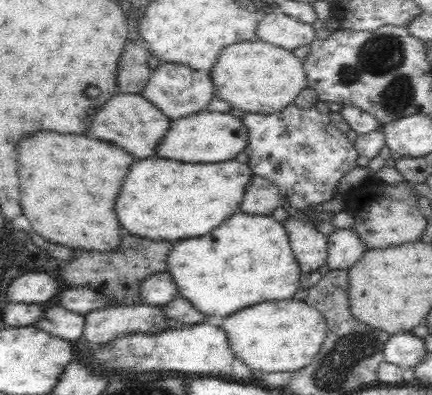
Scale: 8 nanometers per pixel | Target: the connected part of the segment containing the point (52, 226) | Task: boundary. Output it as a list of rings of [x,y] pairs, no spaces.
[[[53,131],[33,133],[21,139],[17,145],[16,163],[22,214],[31,221],[33,231],[51,243],[59,243],[71,250],[111,253],[119,249],[121,237],[127,233],[121,229],[115,217],[113,203],[123,185],[123,177],[127,177],[127,169],[131,168],[134,161],[133,156],[117,145],[86,135],[62,135]]]

